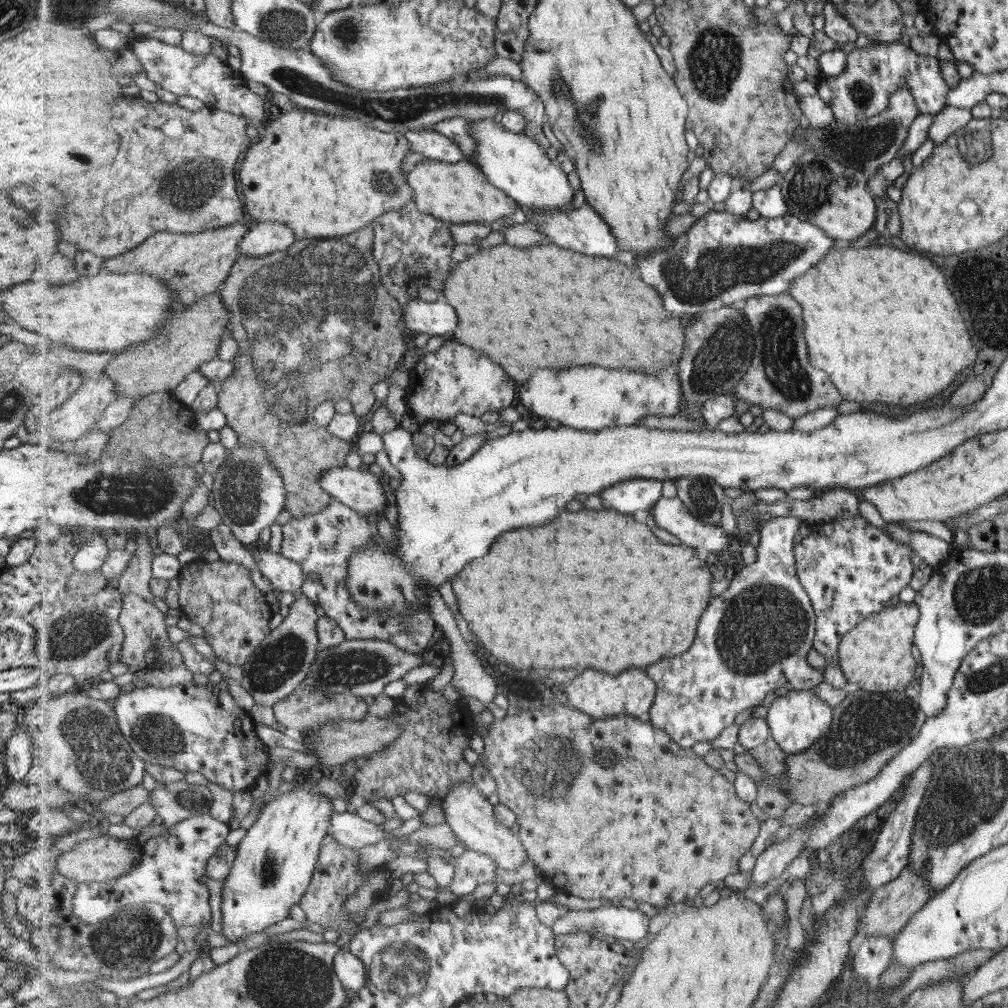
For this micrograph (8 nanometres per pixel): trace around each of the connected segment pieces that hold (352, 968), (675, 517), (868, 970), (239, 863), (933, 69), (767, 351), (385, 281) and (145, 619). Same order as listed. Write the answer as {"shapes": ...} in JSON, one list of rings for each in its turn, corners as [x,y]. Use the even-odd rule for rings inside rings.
{"shapes":[[[[347,947],[335,955],[334,966],[342,984],[353,991],[360,991],[368,981],[365,962],[355,956]]],[[[678,496],[662,497],[654,502],[650,512],[657,526],[678,537],[687,547],[703,547],[711,553],[723,551],[726,555],[733,542],[733,536],[727,534],[720,523],[705,523],[693,516],[691,509]]],[[[865,936],[857,953],[849,962],[855,977],[876,981],[891,963],[891,942],[892,937]]],[[[305,783],[295,784],[291,792],[279,794],[261,808],[256,821],[249,828],[244,840],[239,843],[235,864],[224,881],[222,888],[222,934],[227,938],[227,943],[241,945],[241,938],[259,934],[281,920],[291,916],[291,908],[301,904],[305,892],[309,890],[320,852],[323,838],[329,835],[331,819],[333,819],[333,804],[331,797],[323,792],[313,793],[310,788],[304,788]]],[[[900,40],[879,42],[861,49],[854,49],[848,54],[846,65],[845,72],[841,72],[837,76],[827,76],[822,82],[819,81],[816,83],[816,88],[817,94],[833,110],[837,120],[845,122],[848,125],[860,124],[862,121],[874,118],[874,116],[885,111],[887,103],[890,102],[891,95],[895,94],[895,89],[901,83],[905,83],[905,87],[909,87],[909,91],[911,91],[911,95],[915,99],[915,105],[917,105],[919,114],[938,114],[946,102],[949,86],[943,80],[943,76],[939,74],[939,60],[935,56],[921,56],[921,54],[913,52],[912,49],[901,44]]],[[[789,292],[761,295],[742,302],[740,310],[751,324],[756,345],[751,367],[733,390],[735,398],[763,410],[779,410],[793,419],[827,406],[838,408],[844,399],[842,392],[827,373],[811,364],[801,303]]],[[[409,204],[401,211],[384,214],[375,223],[374,258],[378,260],[382,284],[400,301],[403,307],[419,296],[423,287],[431,287],[439,295],[446,290],[447,280],[452,276],[453,248],[457,241],[451,233],[452,224],[439,221],[435,216],[421,212],[416,204]],[[431,260],[431,272],[409,271],[415,264],[427,264]]],[[[127,594],[118,601],[123,607],[118,622],[126,637],[120,662],[127,665],[128,672],[136,675],[148,686],[161,689],[185,685],[193,681],[193,673],[185,670],[188,667],[185,665],[184,657],[169,638],[169,626],[165,622],[165,613],[139,595]]]]}

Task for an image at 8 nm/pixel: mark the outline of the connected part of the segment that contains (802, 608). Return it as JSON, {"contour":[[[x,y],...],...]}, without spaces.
{"contour":[[[779,516],[763,522],[758,544],[758,559],[743,567],[726,592],[707,608],[698,638],[685,654],[663,659],[649,668],[649,677],[658,685],[658,695],[650,710],[650,722],[663,730],[679,746],[693,748],[699,742],[715,740],[735,718],[747,708],[761,706],[769,692],[815,689],[824,682],[824,671],[807,662],[807,654],[815,642],[817,616],[811,600],[797,578],[795,570],[795,534],[803,518]]]}

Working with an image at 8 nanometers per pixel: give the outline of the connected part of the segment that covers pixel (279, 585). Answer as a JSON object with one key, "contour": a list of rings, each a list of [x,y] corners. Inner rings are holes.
{"contour":[[[269,550],[251,553],[258,570],[273,584],[274,590],[285,590],[294,595],[300,593],[307,576],[298,562]]]}

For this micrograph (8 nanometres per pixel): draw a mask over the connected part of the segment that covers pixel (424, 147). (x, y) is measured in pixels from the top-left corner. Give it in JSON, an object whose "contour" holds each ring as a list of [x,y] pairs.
{"contour":[[[436,130],[407,131],[404,136],[411,141],[412,151],[424,158],[449,164],[467,159],[455,141]]]}

